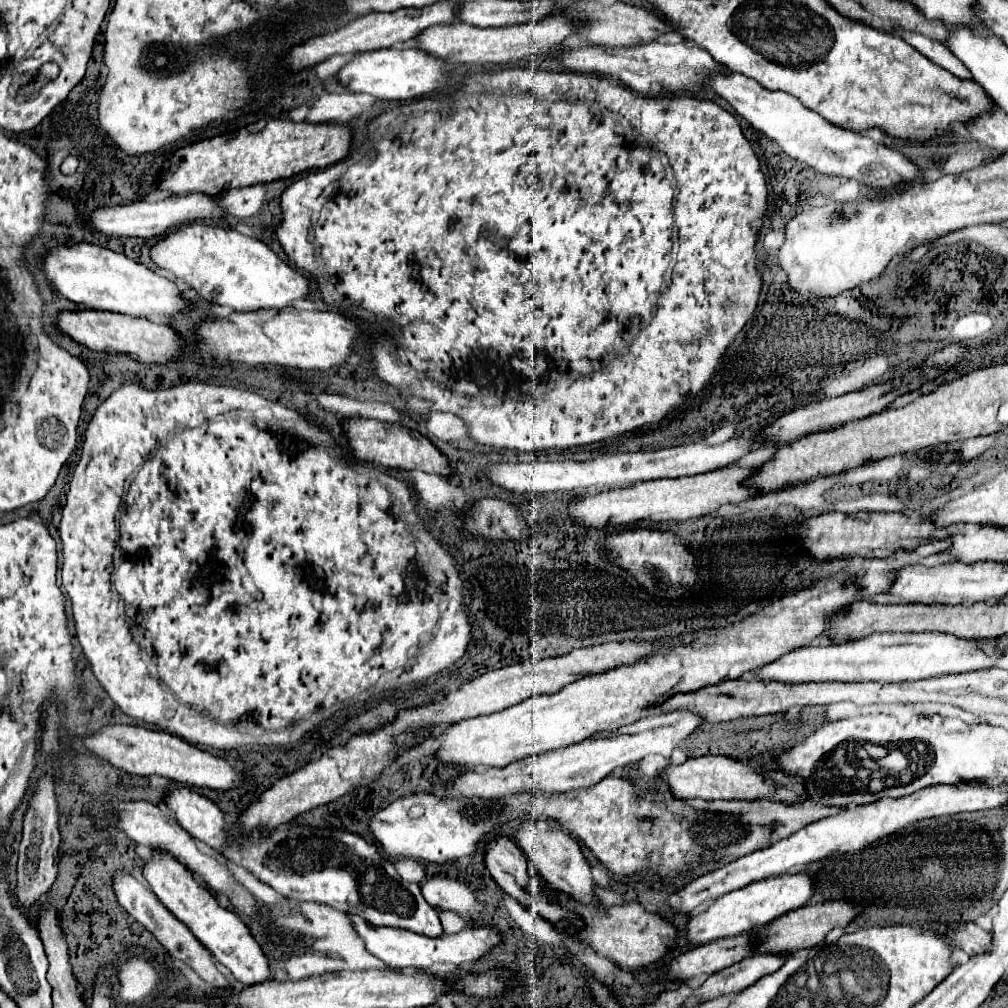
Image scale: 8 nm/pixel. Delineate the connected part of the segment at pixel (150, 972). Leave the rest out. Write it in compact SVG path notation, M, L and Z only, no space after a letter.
M131 957L119 969L119 981L121 981L121 997L125 1001L139 1001L153 993L159 975L145 957Z

